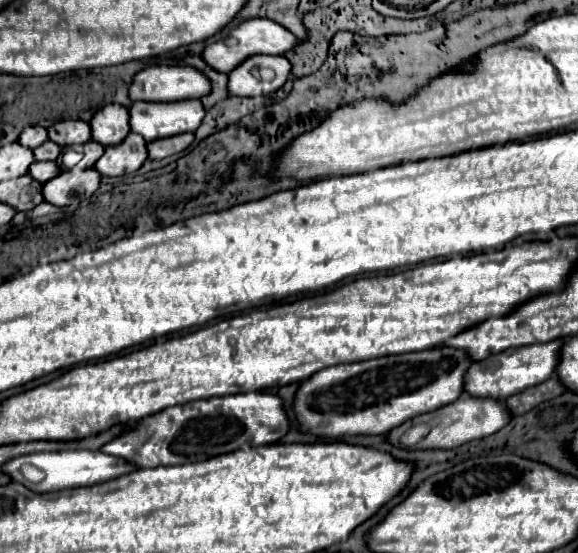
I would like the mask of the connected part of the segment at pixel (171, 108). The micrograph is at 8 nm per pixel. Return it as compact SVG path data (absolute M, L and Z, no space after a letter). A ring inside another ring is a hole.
M181 99L171 103L135 101L129 113L131 131L141 135L145 141L173 137L187 131L193 133L205 117L205 109L199 99Z

